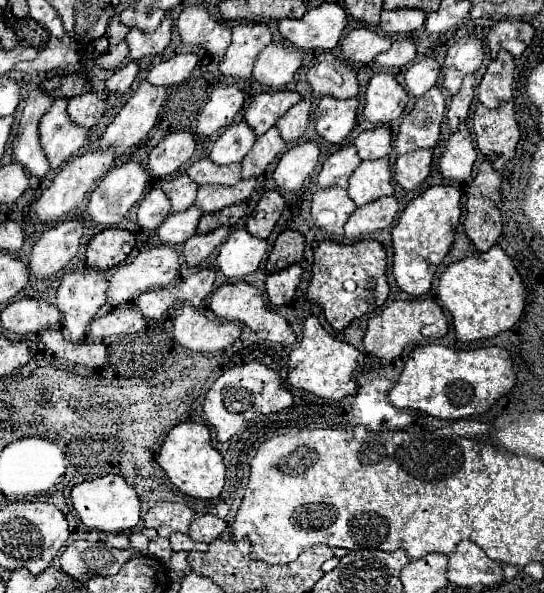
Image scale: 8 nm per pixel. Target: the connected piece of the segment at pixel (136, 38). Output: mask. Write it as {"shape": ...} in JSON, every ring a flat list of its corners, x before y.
{"shape":[[165,17,163,23,153,33,143,33,139,29,131,29,127,33,127,47,129,47,129,61,143,59,147,55,159,55,171,41,173,21]]}

